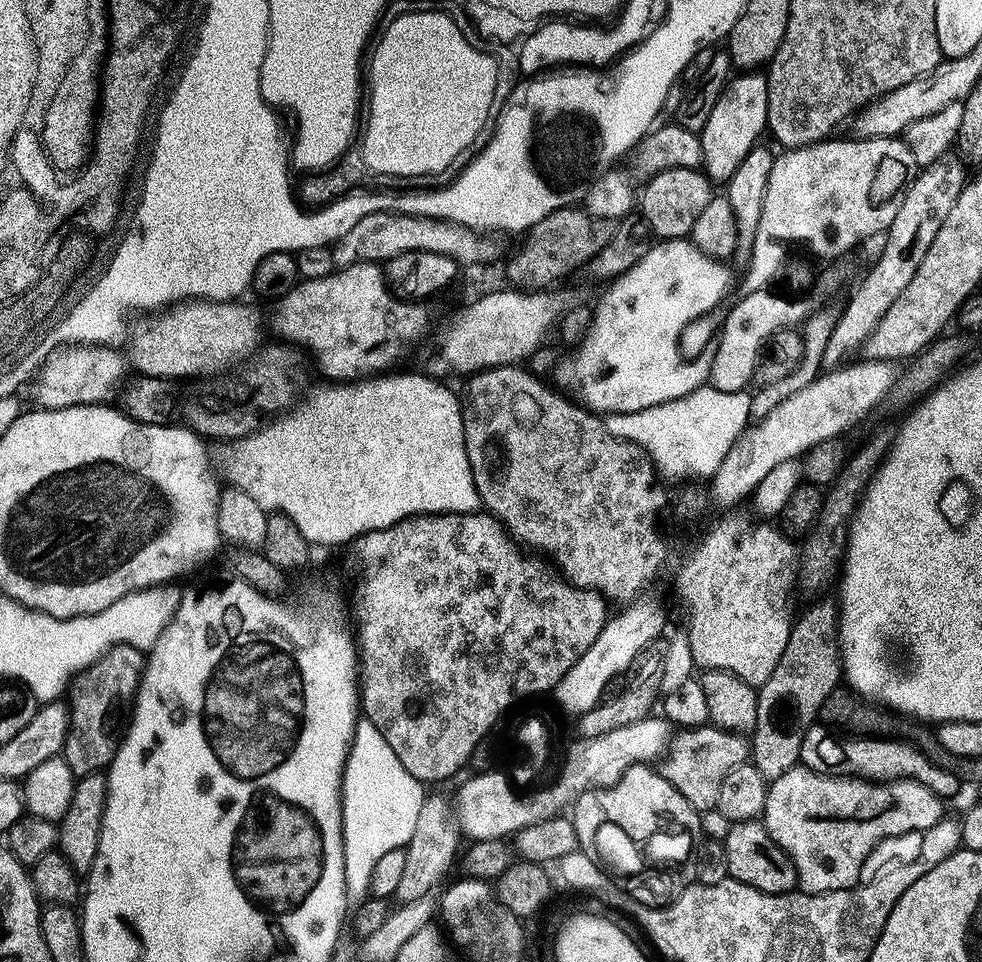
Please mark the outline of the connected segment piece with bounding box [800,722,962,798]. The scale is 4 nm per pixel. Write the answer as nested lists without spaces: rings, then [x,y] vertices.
[[[823,722],[811,724],[802,738],[800,764],[812,772],[819,772],[821,776],[850,776],[873,782],[913,780],[941,798],[956,796],[962,791],[960,780],[954,778],[950,770],[934,766],[934,762],[930,762],[926,754],[922,754],[913,744],[907,744],[905,740],[886,740],[879,736],[845,738],[839,731],[829,728]]]

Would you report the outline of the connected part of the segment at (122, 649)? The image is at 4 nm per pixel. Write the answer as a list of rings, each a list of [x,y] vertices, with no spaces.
[[[113,644],[71,681],[66,692],[68,733],[62,755],[73,777],[107,769],[116,756],[122,725],[135,701],[145,659],[145,653],[139,648],[129,644]]]

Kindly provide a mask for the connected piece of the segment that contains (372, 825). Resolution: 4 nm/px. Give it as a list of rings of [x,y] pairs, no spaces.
[[[357,719],[340,785],[340,829],[344,832],[344,873],[349,897],[367,897],[374,862],[378,862],[386,850],[407,845],[414,834],[414,821],[418,819],[425,795],[425,785],[398,762],[398,754],[390,750],[390,742],[382,738],[370,721]]]

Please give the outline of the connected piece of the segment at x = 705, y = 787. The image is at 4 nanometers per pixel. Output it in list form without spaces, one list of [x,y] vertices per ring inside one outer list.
[[[715,726],[685,728],[669,739],[668,750],[659,761],[658,771],[682,794],[682,798],[686,798],[686,802],[690,802],[694,811],[707,814],[716,807],[722,778],[726,778],[734,766],[747,764],[749,760],[750,744],[741,733],[724,732]]]

